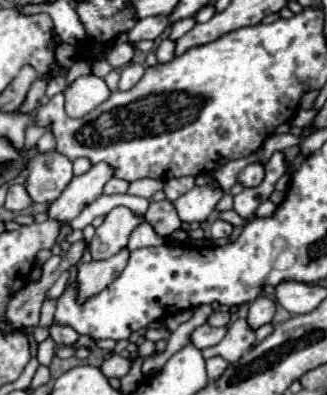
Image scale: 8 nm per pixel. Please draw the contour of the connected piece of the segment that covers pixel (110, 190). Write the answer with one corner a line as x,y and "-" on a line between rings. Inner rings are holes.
109,179
107,183
105,183
105,187
103,187
103,193
105,195
113,195
113,193
125,193
127,191
127,187
129,187
129,183
127,181
123,181
123,179

